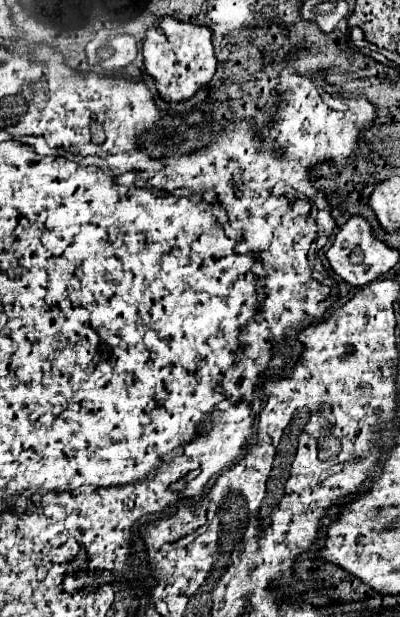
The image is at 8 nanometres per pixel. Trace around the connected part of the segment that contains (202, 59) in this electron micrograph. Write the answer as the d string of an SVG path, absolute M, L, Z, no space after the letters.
M171 16L159 22L157 30L149 30L143 44L145 72L155 80L157 92L165 102L185 102L195 96L197 90L205 88L215 70L217 60L211 46L211 30L197 24L183 24Z

